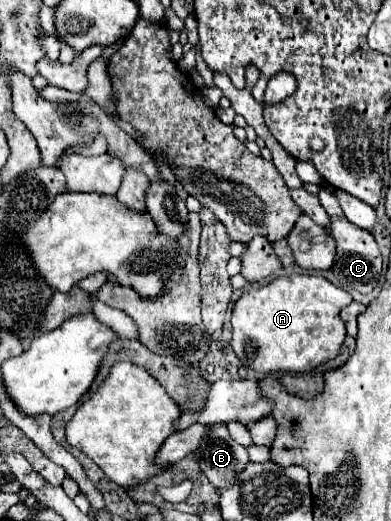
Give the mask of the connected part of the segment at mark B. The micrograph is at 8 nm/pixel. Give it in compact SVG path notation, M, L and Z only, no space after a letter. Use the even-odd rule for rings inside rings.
M214 423L198 445L198 463L208 481L220 489L232 485L234 477L246 467L248 453L230 435L226 425Z

